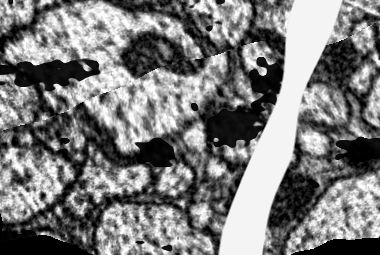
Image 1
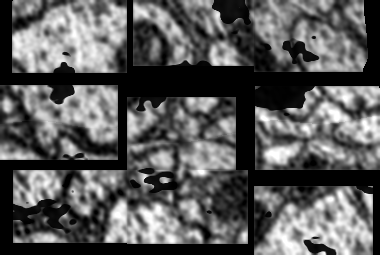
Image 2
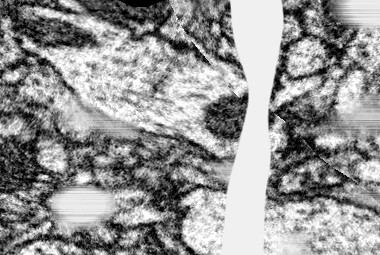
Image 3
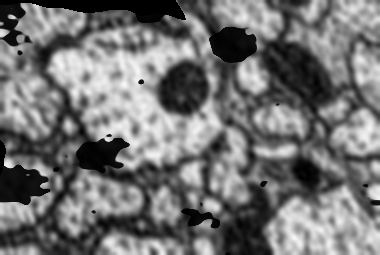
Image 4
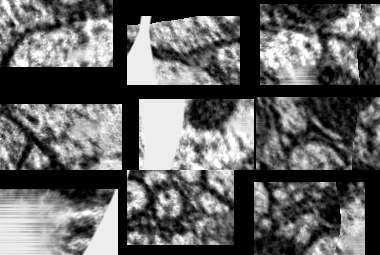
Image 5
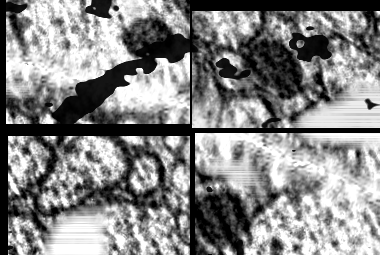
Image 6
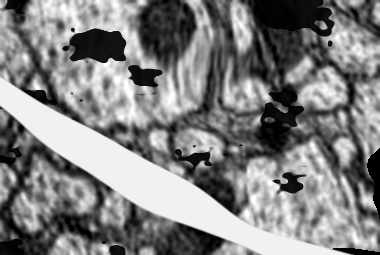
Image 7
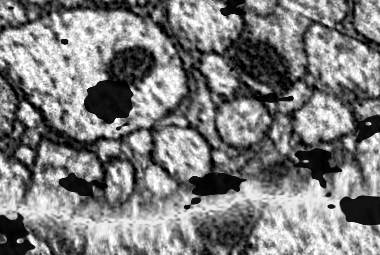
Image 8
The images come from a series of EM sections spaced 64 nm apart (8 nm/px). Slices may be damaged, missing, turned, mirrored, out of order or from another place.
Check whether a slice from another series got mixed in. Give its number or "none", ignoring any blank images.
3

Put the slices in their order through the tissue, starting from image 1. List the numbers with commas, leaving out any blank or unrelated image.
1, 2, 4, 7, 5, 8, 6

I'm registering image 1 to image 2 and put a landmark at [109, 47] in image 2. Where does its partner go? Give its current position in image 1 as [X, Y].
[114, 47]

